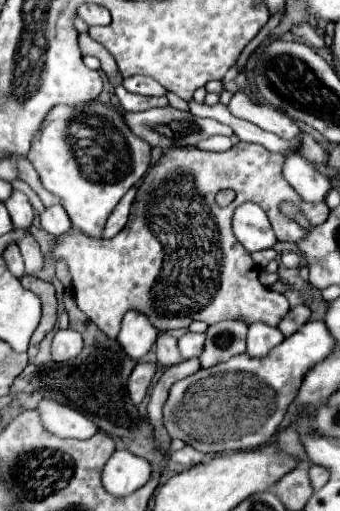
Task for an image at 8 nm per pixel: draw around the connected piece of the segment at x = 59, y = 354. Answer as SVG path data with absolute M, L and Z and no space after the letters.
M65 329L65 331L57 331L53 337L53 345L51 345L51 353L55 361L67 361L73 359L75 355L79 355L79 351L83 349L83 337L73 331L73 329Z

